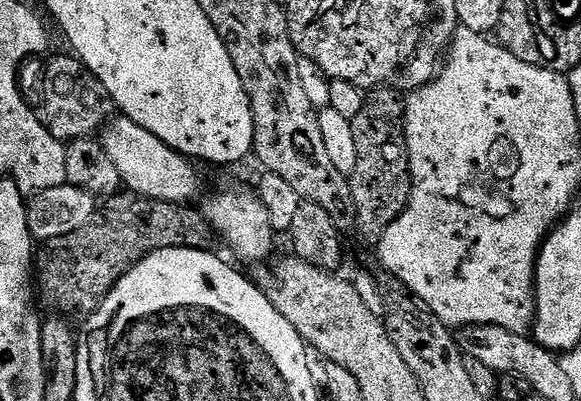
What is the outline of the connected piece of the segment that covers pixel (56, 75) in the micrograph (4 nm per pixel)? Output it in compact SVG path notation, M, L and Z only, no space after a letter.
M75 55L52 56L47 58L29 58L20 66L18 73L18 87L20 95L28 104L28 109L38 118L42 126L46 126L48 133L61 142L71 142L74 140L83 140L92 138L103 129L106 121L109 119L110 101L102 82L89 70L85 64L80 63Z

